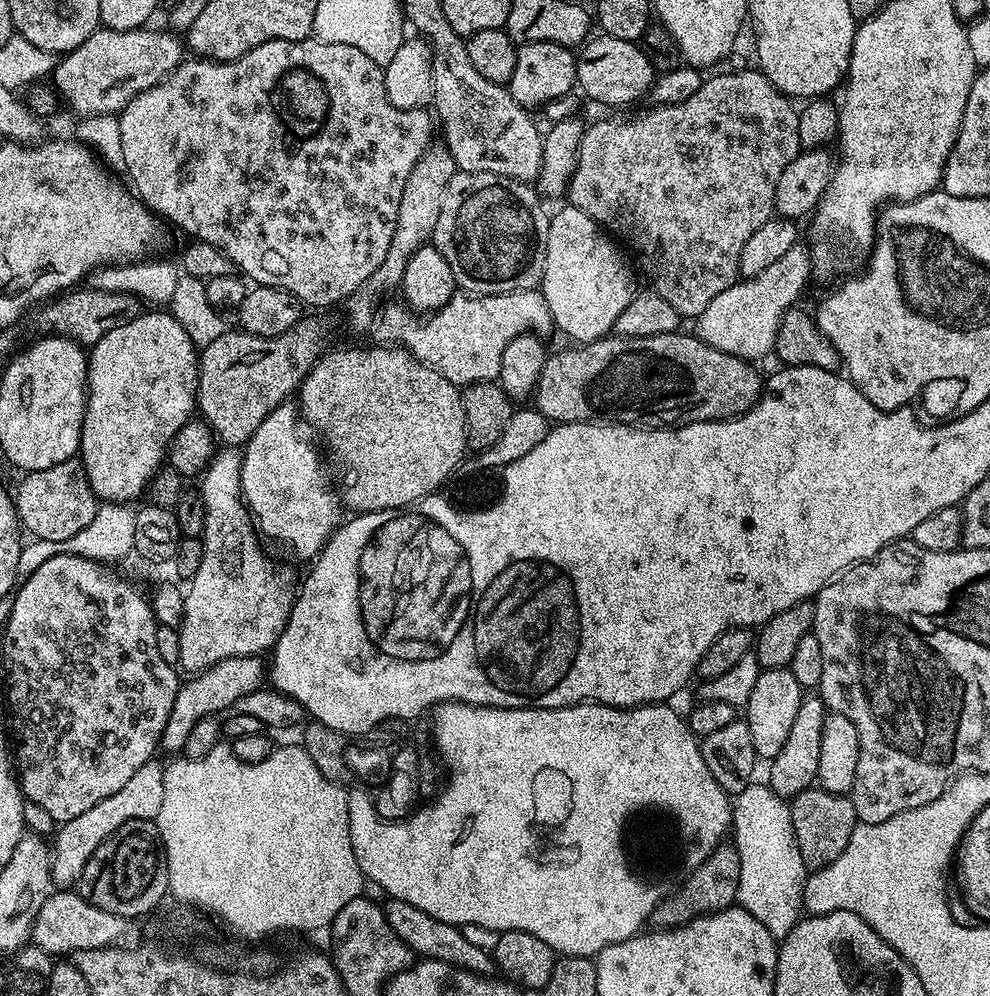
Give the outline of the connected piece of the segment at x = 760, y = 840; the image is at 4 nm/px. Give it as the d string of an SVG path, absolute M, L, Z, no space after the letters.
M750 783L735 793L731 801L730 824L734 832L736 828L734 843L740 859L736 895L739 907L754 914L772 936L789 936L802 919L806 879L802 854L798 854L798 842L794 838L789 801L772 792L767 783Z

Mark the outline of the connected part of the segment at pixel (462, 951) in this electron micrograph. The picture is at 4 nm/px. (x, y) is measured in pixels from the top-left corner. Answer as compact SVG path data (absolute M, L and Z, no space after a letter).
M388 898L383 901L382 907L390 930L394 930L394 934L398 934L398 938L402 938L404 945L417 957L425 960L441 960L454 968L470 972L488 974L493 971L494 961L491 955L485 949L483 952L470 937L463 936L460 933L463 931L457 925L447 924L438 918L430 918L426 910L418 910L418 906L410 906L410 902Z

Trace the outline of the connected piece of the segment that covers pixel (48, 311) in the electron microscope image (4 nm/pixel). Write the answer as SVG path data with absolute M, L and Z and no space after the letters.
M80 286L57 295L39 309L41 312L36 324L43 331L41 333L67 338L81 346L91 346L97 344L110 330L129 324L141 311L142 300L139 296L128 292L108 291L103 286L84 287Z

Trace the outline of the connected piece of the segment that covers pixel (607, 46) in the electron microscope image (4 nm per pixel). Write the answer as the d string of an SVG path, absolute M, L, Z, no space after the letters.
M596 34L579 49L576 56L576 84L579 91L587 99L589 96L590 99L597 100L600 104L609 104L612 108L647 97L653 79L652 64L646 58L643 47L630 40Z

